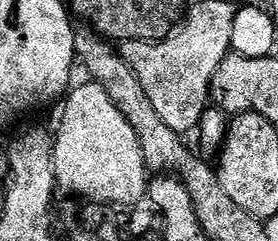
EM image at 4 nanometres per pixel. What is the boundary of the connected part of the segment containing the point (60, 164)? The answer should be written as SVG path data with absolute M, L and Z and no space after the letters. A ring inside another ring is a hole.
M85 82L65 97L66 109L62 112L62 125L54 142L54 178L56 184L66 184L66 188L78 188L78 192L90 192L90 196L102 196L102 205L114 204L118 200L134 200L134 196L145 197L148 192L148 169L136 130L108 96L100 84Z

